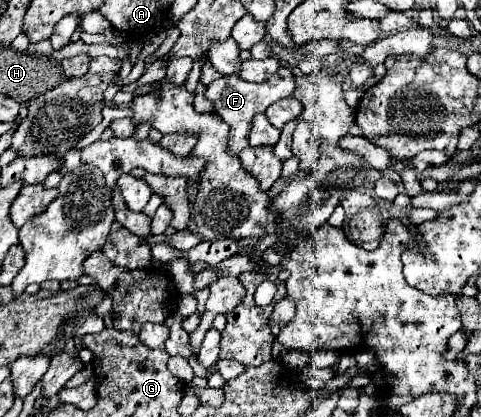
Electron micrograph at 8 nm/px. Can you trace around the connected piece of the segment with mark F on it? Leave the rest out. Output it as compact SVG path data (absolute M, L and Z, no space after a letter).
M283 67L263 83L249 83L237 75L225 75L217 81L213 81L211 85L207 85L205 99L213 103L213 113L217 113L231 127L231 131L229 131L229 153L231 155L239 155L245 147L249 147L249 129L251 129L253 115L263 113L275 101L289 97L293 93L293 89L295 89L293 73Z

